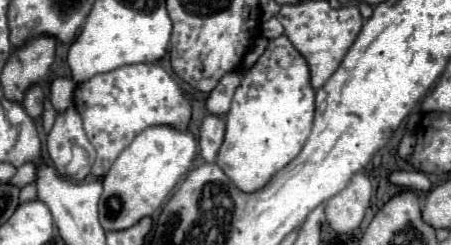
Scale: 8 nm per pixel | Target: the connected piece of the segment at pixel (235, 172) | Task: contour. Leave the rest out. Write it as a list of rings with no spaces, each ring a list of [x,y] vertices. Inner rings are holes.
[[[276,37],[268,41],[266,51],[260,55],[260,59],[248,69],[248,73],[242,77],[240,87],[236,89],[236,95],[232,99],[232,107],[226,117],[226,137],[218,151],[218,165],[220,169],[234,181],[234,185],[246,193],[260,189],[266,185],[266,181],[278,173],[282,167],[286,167],[302,149],[306,143],[310,131],[312,131],[312,119],[314,119],[314,95],[316,91],[310,85],[310,69],[306,59],[294,49],[288,37]]]

